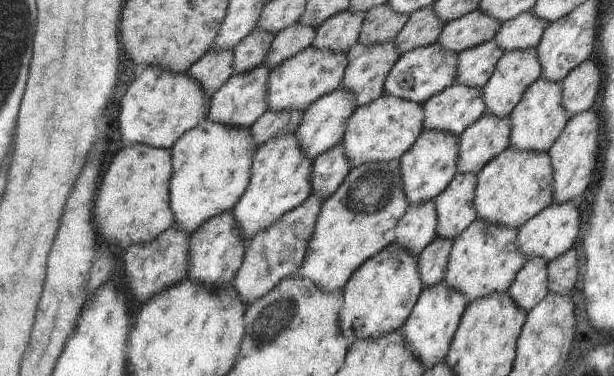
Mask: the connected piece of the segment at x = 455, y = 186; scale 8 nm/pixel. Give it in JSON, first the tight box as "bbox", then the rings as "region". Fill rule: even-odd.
{"bbox":[435,172,478,240],"region":[[[458,172],[448,188],[435,198],[437,236],[455,240],[478,218],[475,205],[478,180],[475,173]]]}

